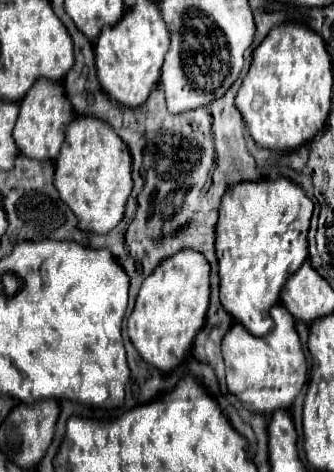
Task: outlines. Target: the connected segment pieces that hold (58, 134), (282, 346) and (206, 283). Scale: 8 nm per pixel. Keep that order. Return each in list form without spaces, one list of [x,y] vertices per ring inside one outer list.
[[[40,78],[20,100],[20,114],[14,126],[14,142],[26,158],[54,160],[58,158],[58,150],[62,146],[64,128],[72,120],[74,120],[74,112],[70,102],[66,102],[66,94],[62,94],[60,82],[50,82]]]
[[[274,304],[270,310],[274,330],[266,338],[252,336],[242,324],[234,324],[222,340],[222,356],[226,364],[226,386],[240,398],[250,410],[270,414],[280,408],[290,408],[296,394],[302,390],[306,374],[306,358],[300,346],[300,338],[294,326],[294,318],[282,304]]]
[[[180,250],[166,258],[142,282],[134,312],[128,318],[128,336],[140,356],[162,372],[178,366],[190,352],[194,336],[204,324],[210,298],[210,264],[194,250]]]

